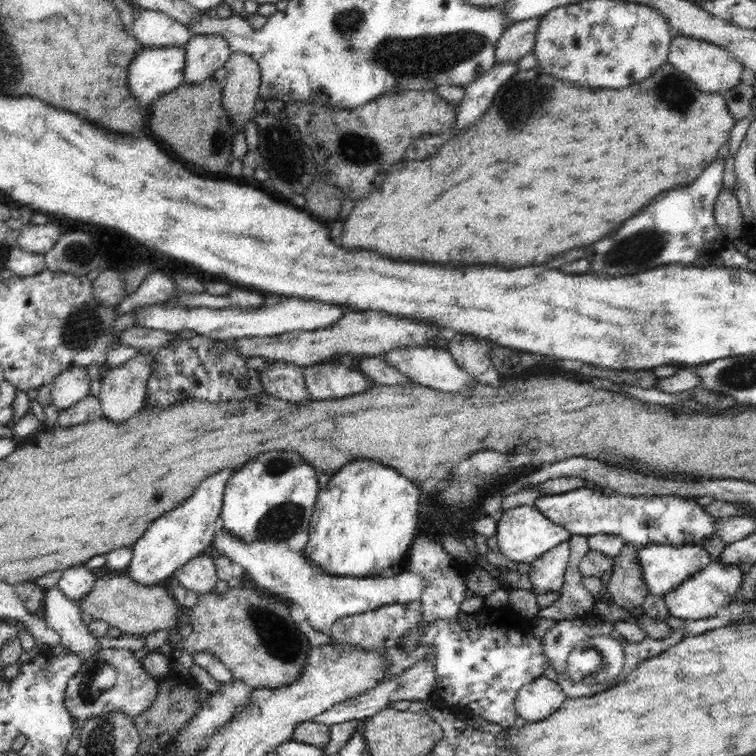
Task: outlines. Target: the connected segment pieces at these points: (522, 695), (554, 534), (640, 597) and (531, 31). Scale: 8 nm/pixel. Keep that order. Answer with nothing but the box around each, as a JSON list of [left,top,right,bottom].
[[515,675,565,722],[497,506,572,564],[606,544,649,611],[494,17,541,63]]

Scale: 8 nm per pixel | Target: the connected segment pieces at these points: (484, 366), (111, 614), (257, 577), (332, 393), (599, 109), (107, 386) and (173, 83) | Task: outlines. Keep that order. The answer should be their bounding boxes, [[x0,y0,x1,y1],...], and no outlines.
[[446,334,492,376],[77,574,183,636],[210,531,425,631],[303,363,372,400],[340,62,735,268],[98,350,154,422],[128,48,186,109]]

